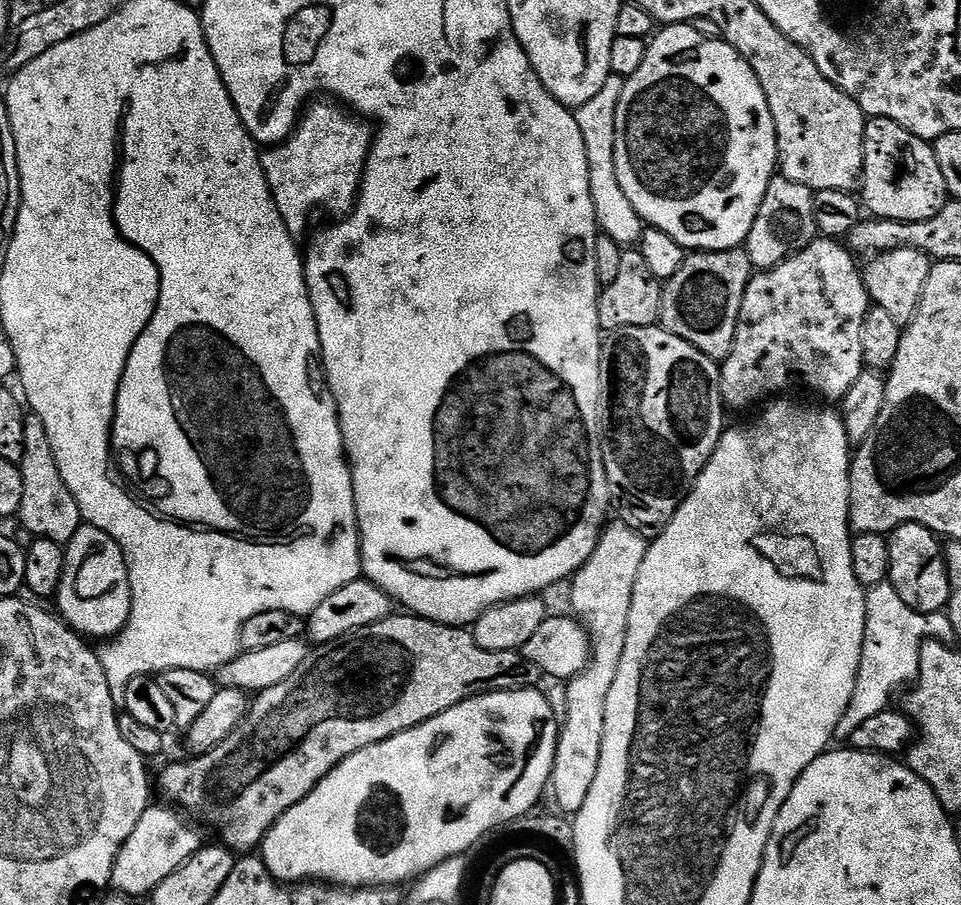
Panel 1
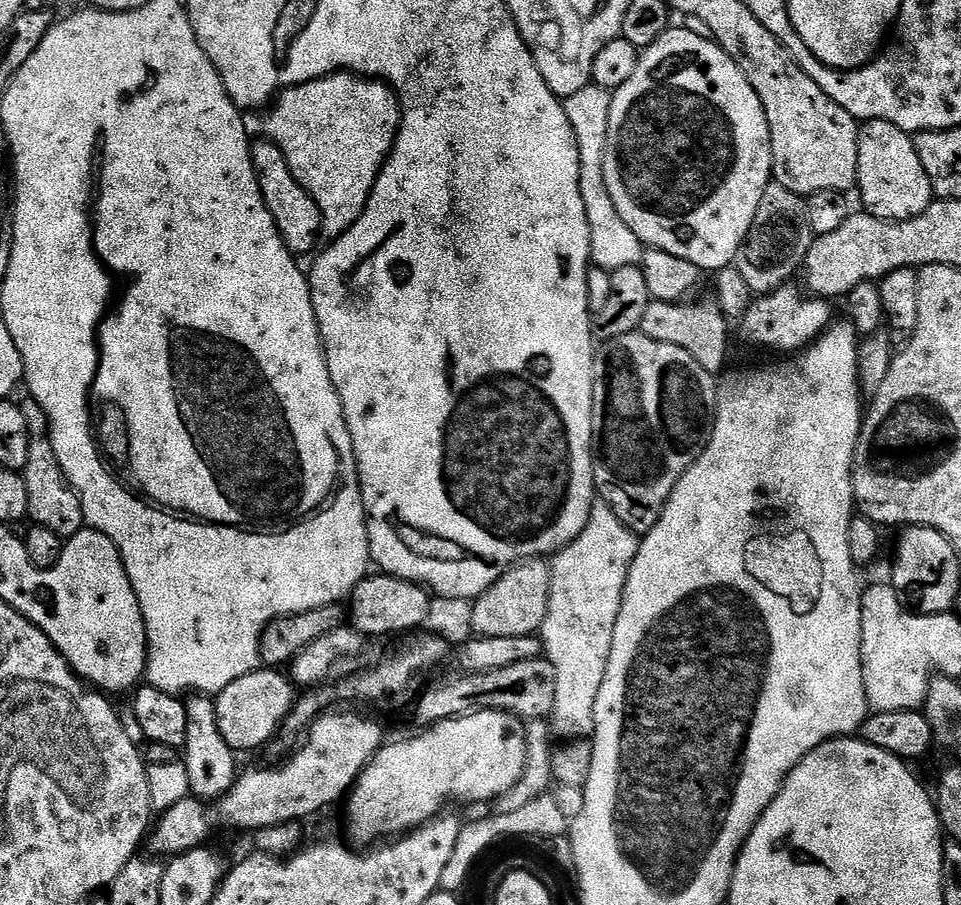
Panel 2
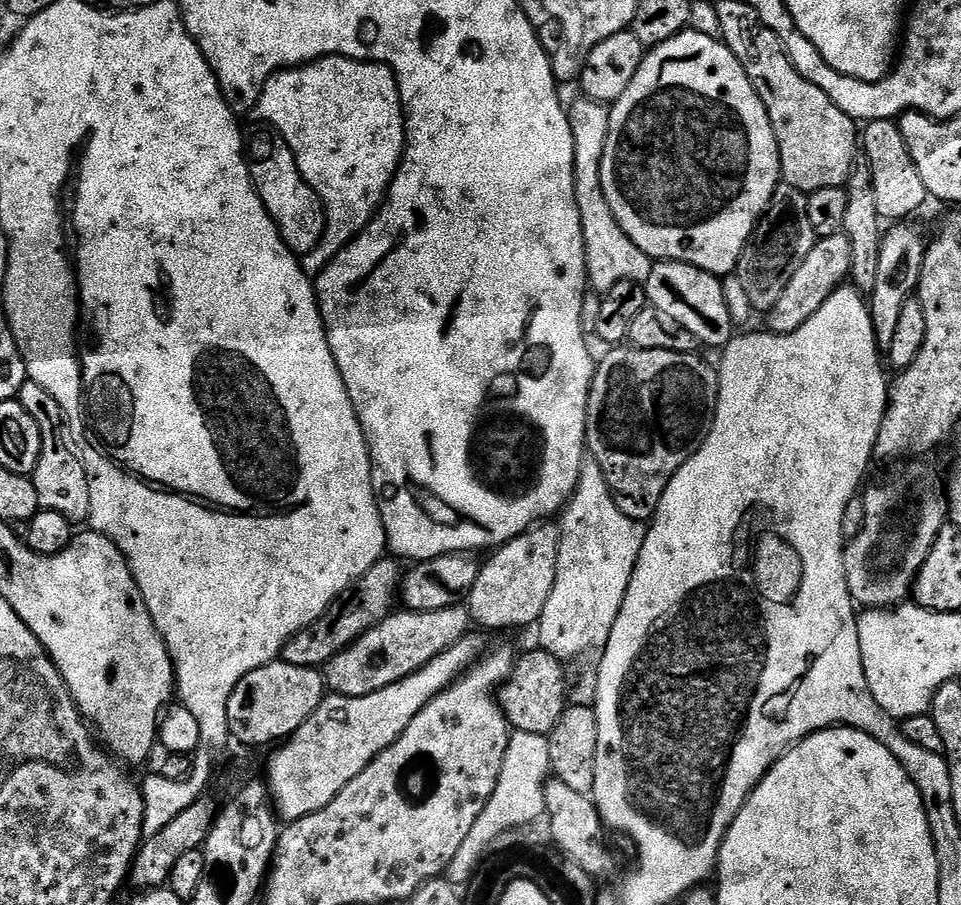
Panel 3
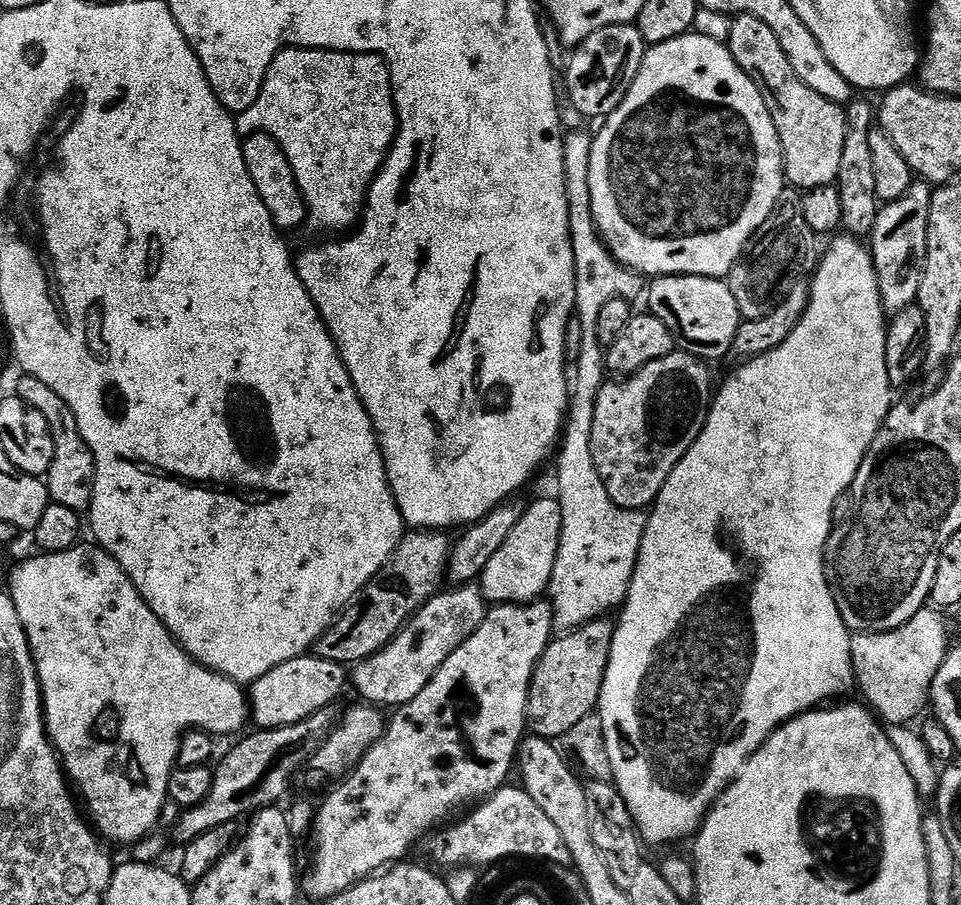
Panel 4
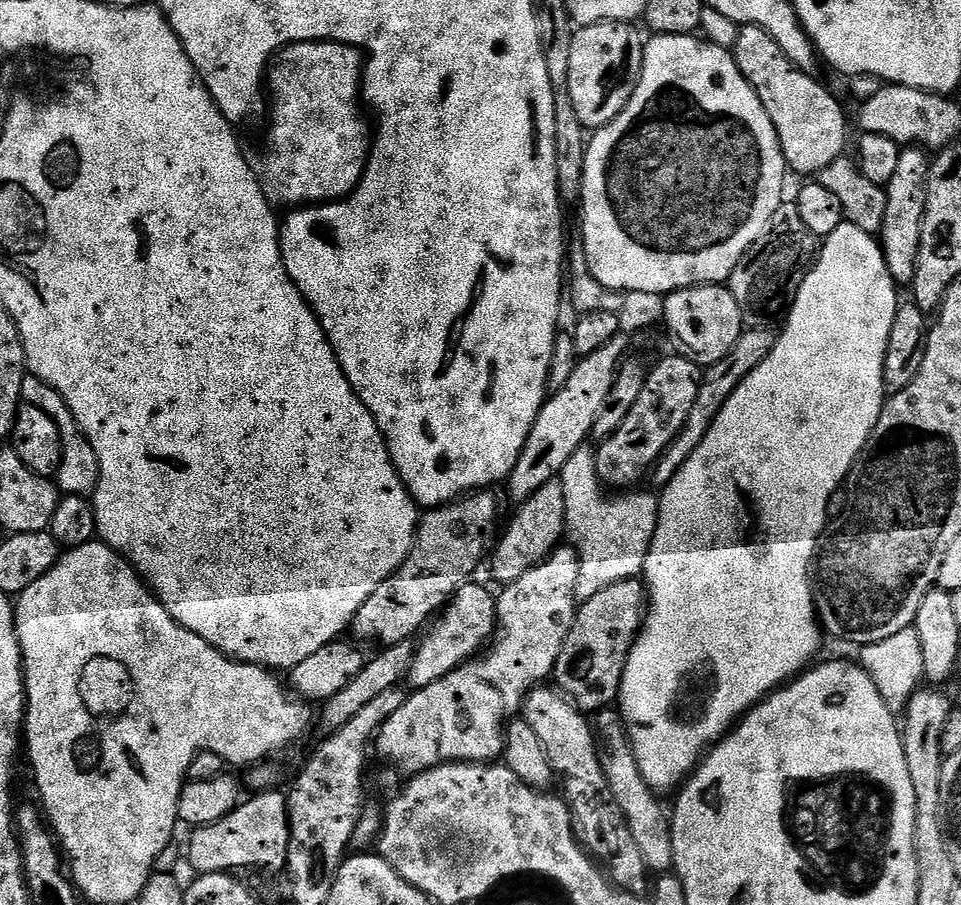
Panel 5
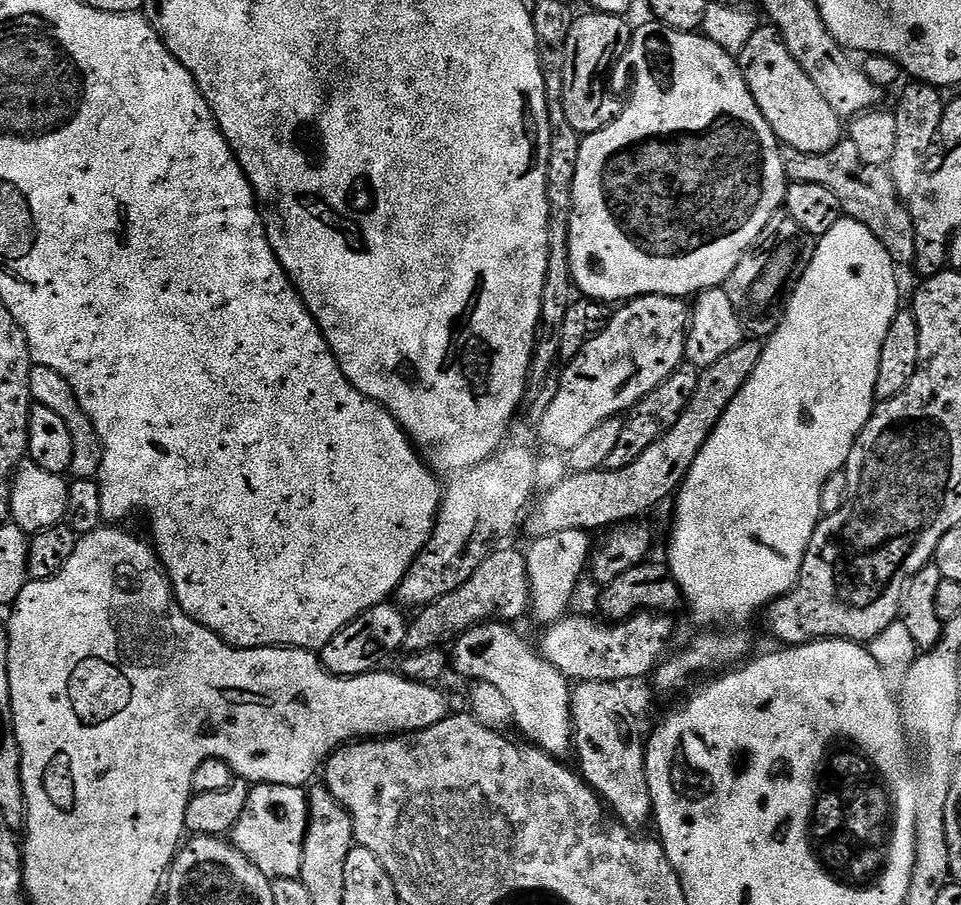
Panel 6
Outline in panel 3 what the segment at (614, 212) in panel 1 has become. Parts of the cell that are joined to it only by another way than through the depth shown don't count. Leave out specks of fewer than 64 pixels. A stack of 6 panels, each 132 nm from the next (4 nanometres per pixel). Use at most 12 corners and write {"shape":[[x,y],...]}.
{"shape":[[567,105],[591,291],[646,282],[654,263],[602,190],[609,105]]}

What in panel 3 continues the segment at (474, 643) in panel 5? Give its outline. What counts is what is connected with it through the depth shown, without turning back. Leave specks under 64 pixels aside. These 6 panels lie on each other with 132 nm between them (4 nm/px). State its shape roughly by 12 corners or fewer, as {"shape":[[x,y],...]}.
{"shape":[[464,606],[393,611],[322,671],[365,696],[468,635]]}

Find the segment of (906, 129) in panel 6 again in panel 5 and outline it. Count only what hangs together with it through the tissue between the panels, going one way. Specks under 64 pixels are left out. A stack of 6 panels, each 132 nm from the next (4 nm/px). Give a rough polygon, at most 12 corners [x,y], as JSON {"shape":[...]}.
{"shape":[[901,147],[878,243],[911,285],[922,242],[930,156]]}

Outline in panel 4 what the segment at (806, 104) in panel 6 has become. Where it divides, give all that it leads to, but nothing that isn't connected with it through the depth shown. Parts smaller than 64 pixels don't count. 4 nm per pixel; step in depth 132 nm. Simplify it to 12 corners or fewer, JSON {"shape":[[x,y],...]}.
{"shape":[[762,18],[727,45],[760,87],[796,190],[836,184],[845,109],[794,74]]}

